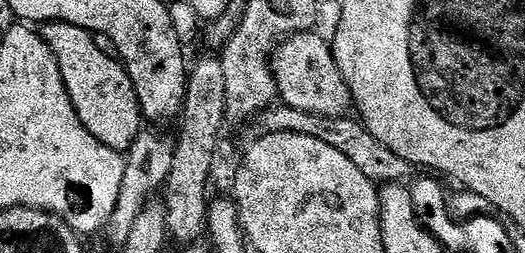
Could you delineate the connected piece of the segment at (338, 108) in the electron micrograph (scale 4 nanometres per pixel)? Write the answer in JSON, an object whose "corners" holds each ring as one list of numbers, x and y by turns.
{"corners":[[315,30,299,32,287,37,275,49,275,87,281,100,295,112,308,112,311,116,343,116,353,108,351,91,337,66,332,45,328,41,326,44,317,33]]}

